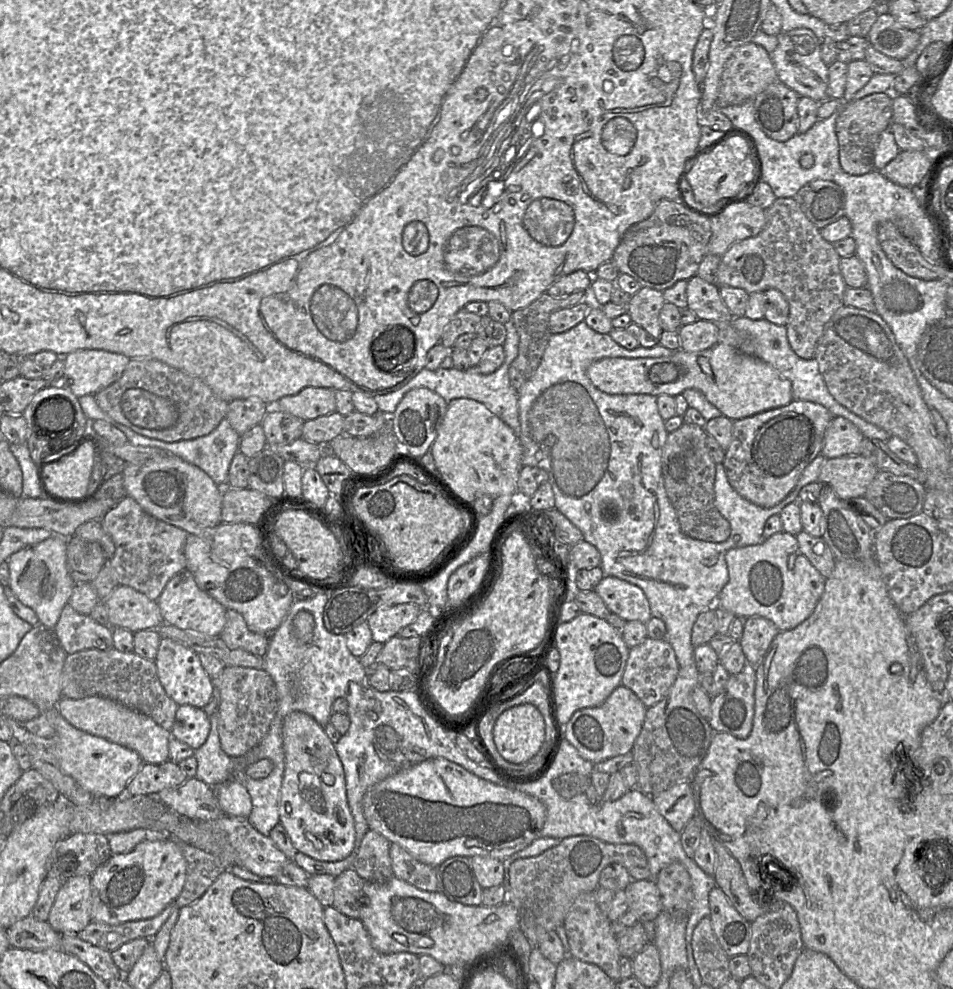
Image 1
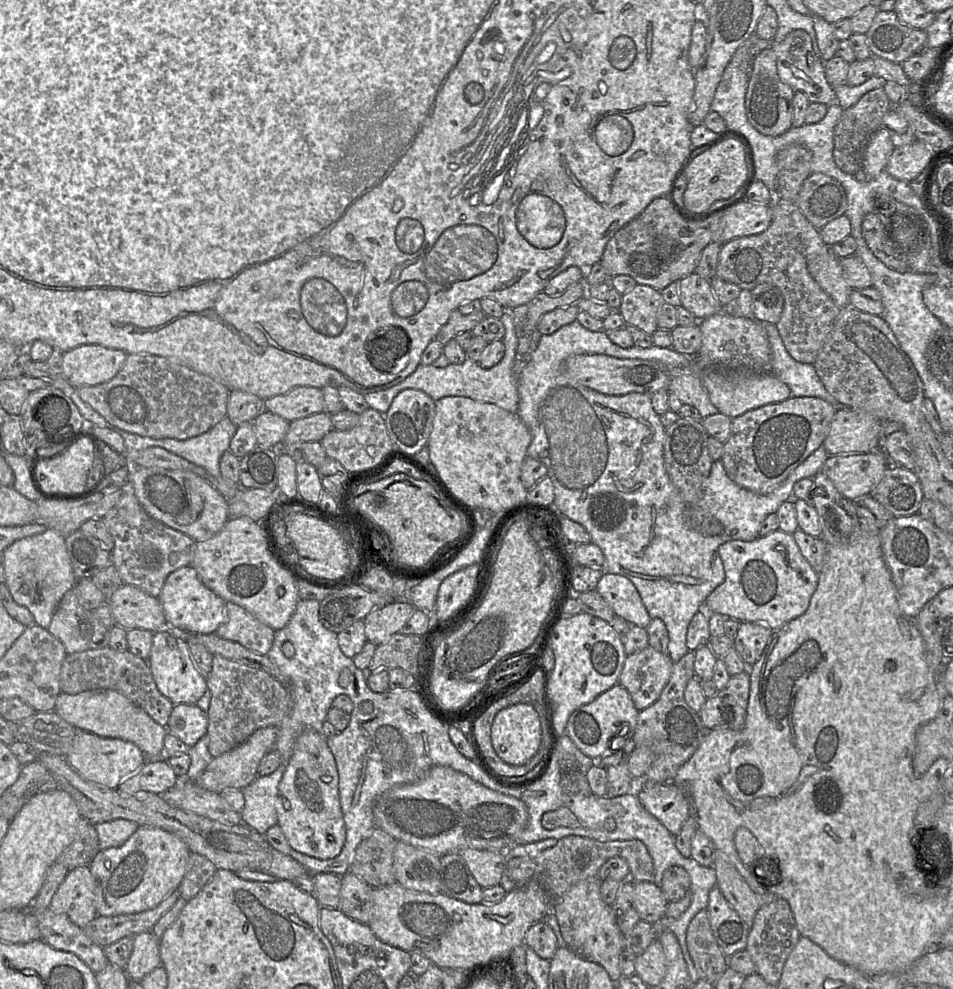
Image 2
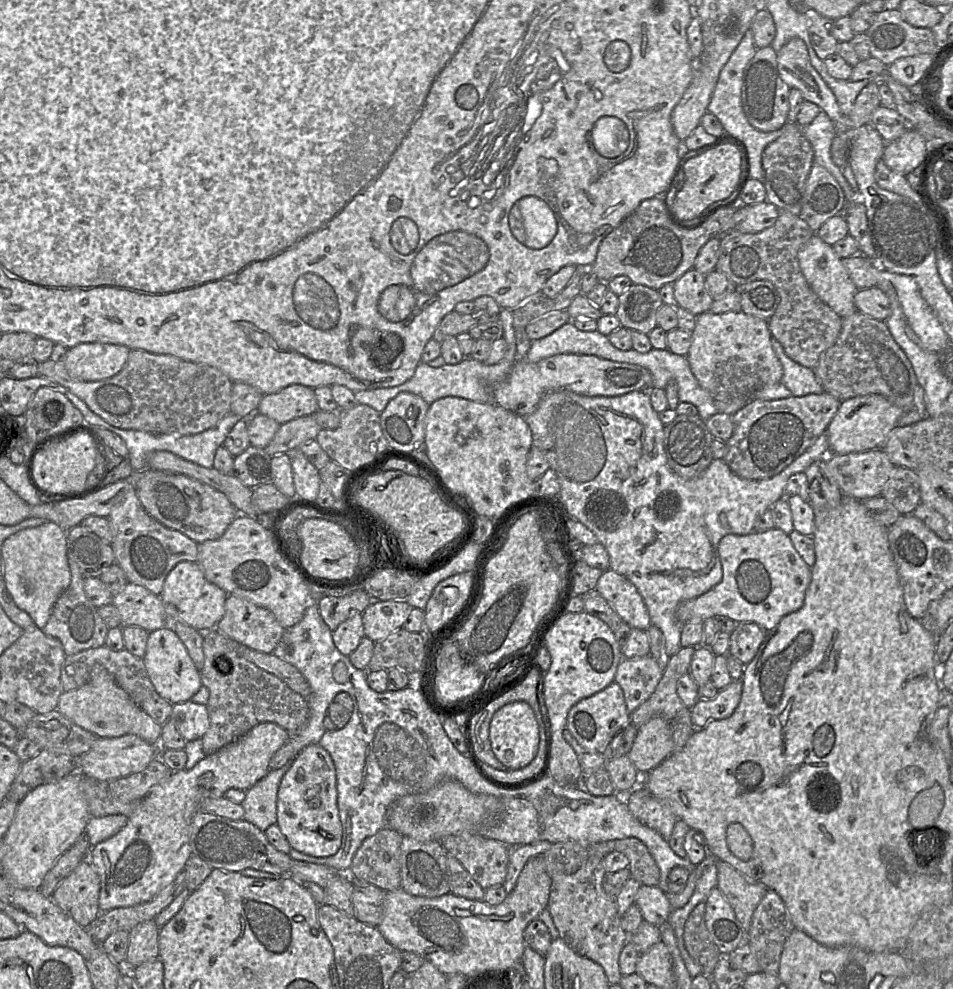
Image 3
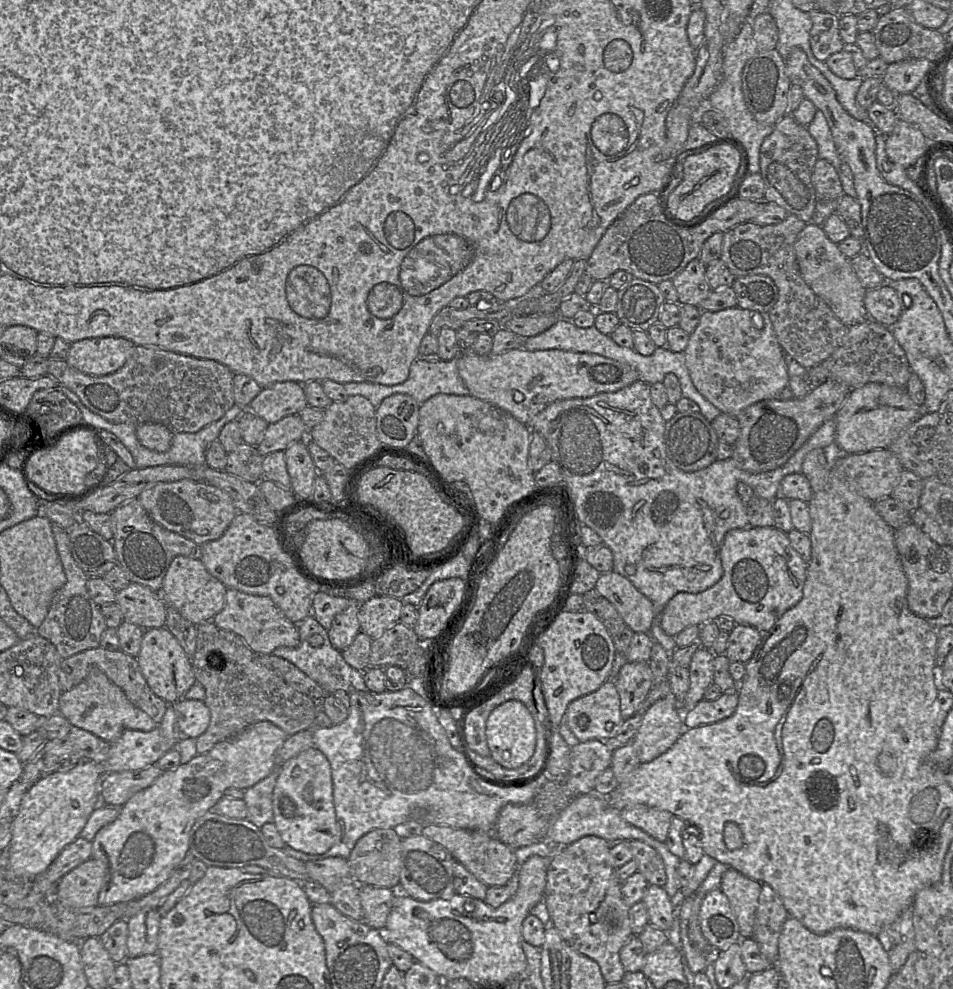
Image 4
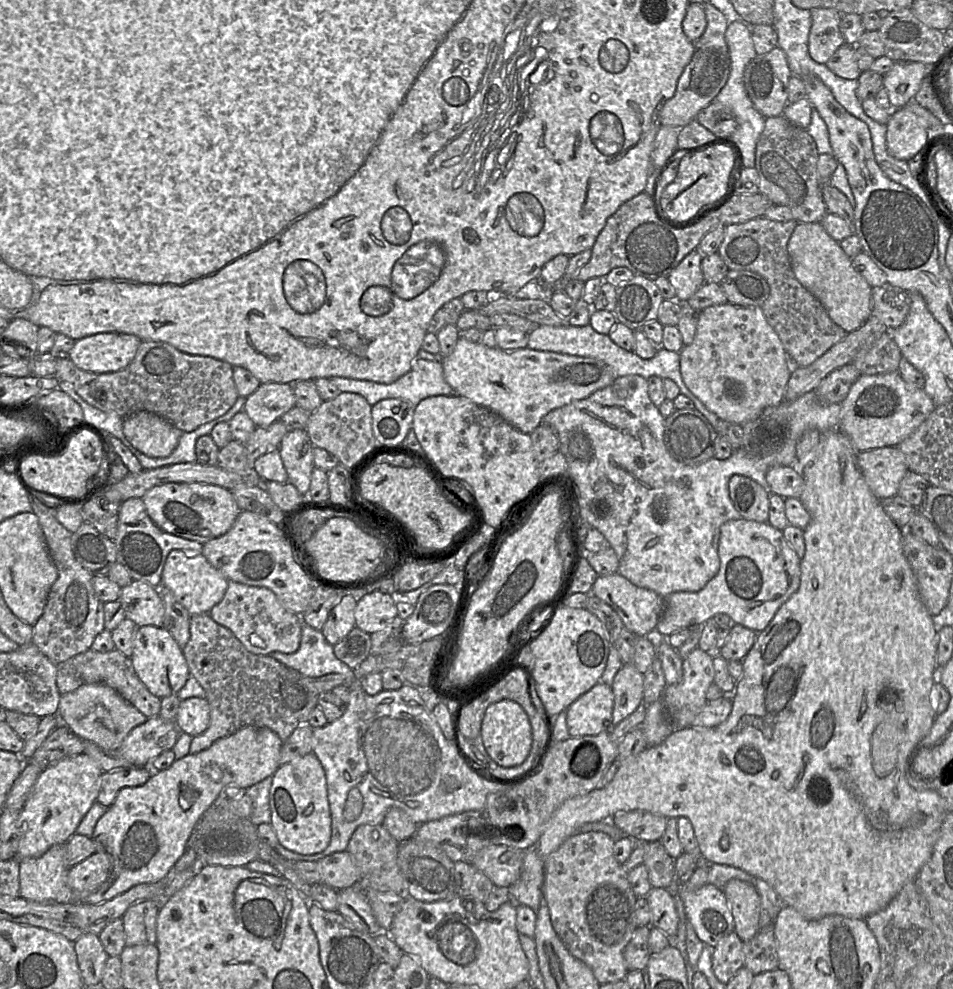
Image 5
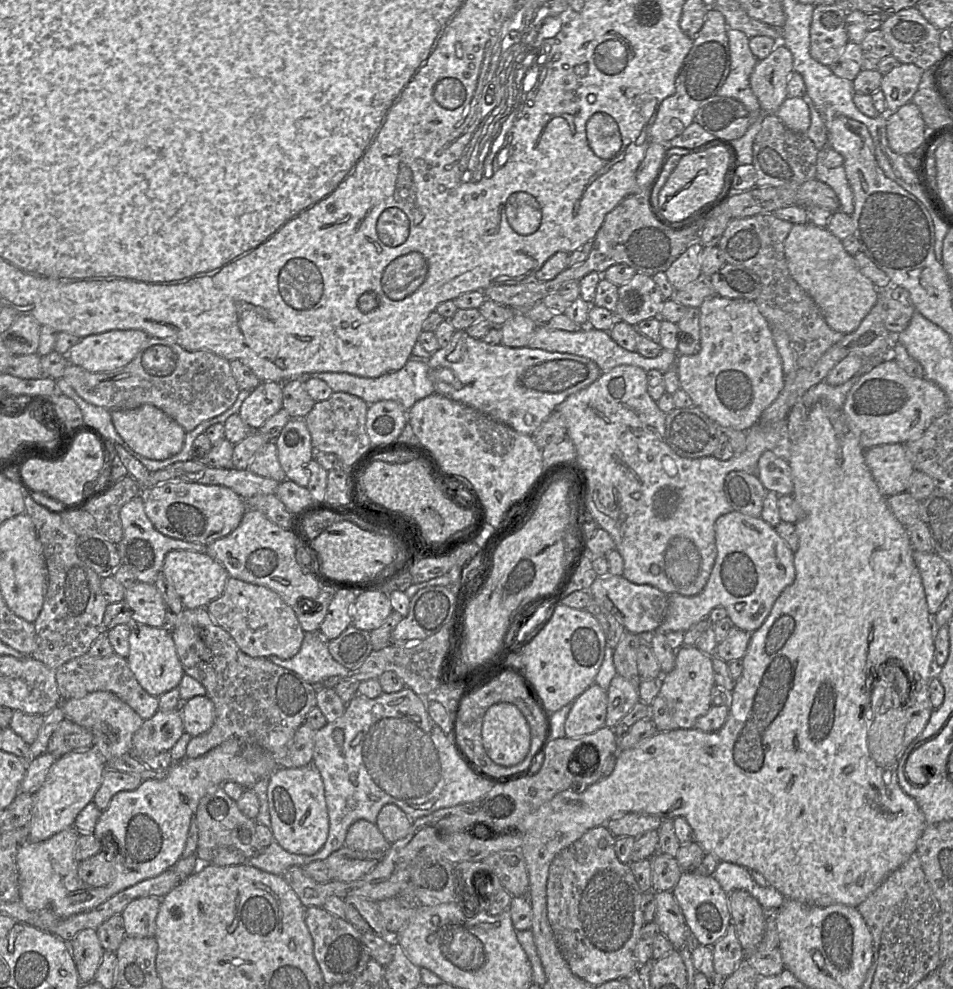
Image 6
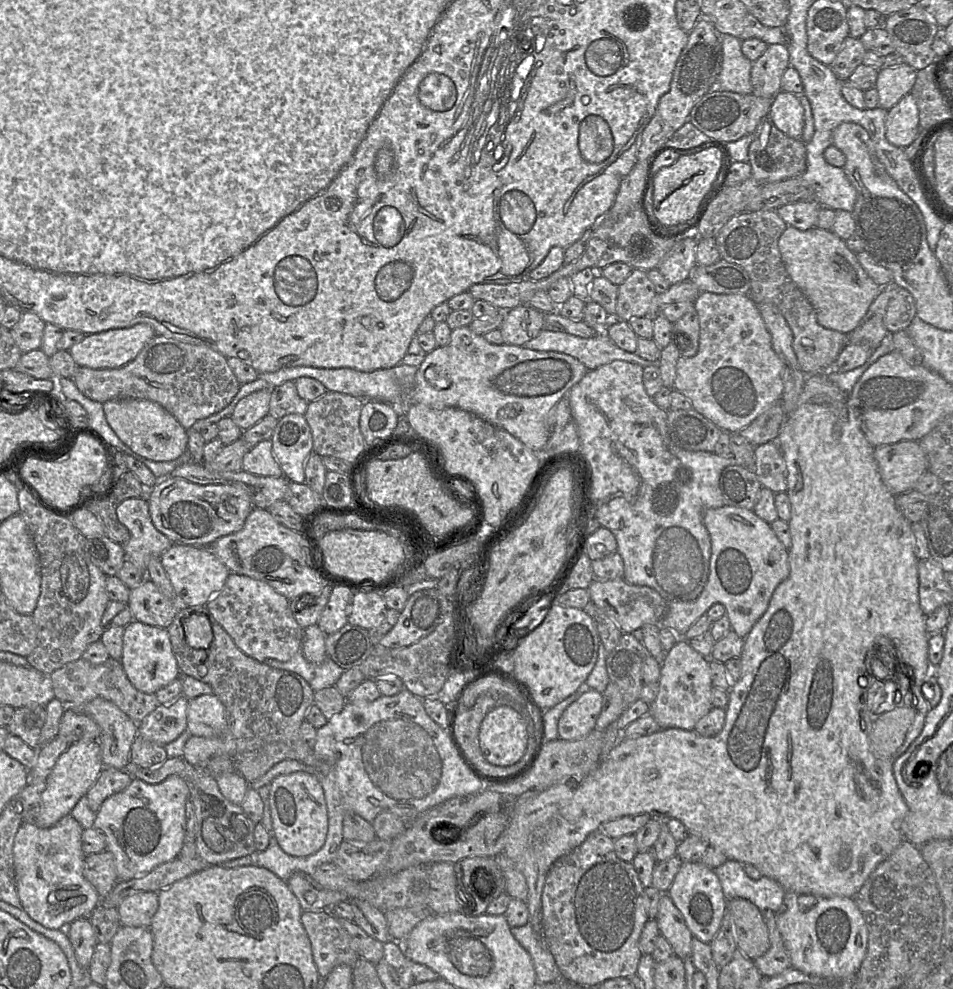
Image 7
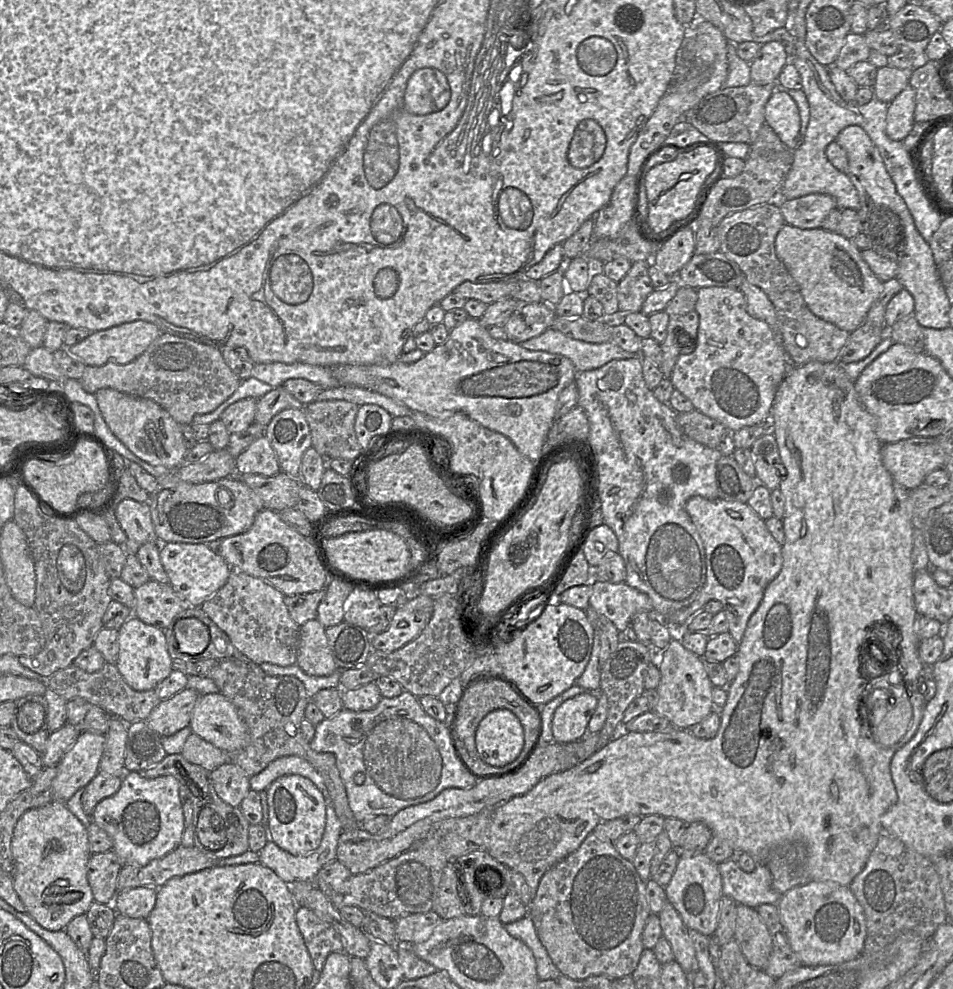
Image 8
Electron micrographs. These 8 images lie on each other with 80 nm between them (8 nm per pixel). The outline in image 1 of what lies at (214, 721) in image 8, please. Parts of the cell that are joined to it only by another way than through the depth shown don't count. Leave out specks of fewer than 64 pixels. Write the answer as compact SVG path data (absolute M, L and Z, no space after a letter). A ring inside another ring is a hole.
M179 705L170 734L196 750L206 742L210 730L210 717L202 708Z

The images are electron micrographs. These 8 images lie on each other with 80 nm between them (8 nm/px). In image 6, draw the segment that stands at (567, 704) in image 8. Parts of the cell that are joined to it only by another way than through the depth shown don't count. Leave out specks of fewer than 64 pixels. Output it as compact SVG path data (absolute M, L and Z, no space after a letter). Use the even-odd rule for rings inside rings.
M593 683L572 704L565 720L565 736L578 738L605 726L607 691Z

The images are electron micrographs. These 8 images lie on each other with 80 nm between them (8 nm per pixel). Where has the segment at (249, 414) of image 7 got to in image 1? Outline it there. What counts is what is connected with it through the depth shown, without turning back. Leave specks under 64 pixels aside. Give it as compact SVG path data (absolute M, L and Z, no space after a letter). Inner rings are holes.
M306 387L297 394L282 397L275 406L304 421L336 412L335 390Z

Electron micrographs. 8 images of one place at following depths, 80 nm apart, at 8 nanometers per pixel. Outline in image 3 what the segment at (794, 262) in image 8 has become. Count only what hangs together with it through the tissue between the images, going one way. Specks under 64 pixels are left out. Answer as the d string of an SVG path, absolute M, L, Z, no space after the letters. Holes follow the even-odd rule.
M815 233L800 249L798 260L809 286L835 313L840 317L847 317L857 311L854 296L858 289L851 280L843 260L836 254L832 245L824 242Z

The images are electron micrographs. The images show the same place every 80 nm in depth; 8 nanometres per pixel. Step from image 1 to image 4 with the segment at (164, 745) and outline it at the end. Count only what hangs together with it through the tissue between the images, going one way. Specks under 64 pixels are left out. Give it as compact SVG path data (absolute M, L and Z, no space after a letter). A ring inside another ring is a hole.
M91 666L87 677L77 686L62 692L58 712L72 725L110 744L118 740L126 730L149 732L157 726L150 716L132 704L122 689L97 666Z

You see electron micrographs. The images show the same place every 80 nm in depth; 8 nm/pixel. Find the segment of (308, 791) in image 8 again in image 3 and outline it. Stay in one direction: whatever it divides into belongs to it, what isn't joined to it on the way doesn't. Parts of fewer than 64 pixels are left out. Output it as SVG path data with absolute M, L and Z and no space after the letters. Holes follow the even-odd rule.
M310 744L302 749L283 775L277 792L276 814L276 824L291 848L314 857L332 856L339 850L342 839L342 826L337 806L336 771L330 754L319 744ZM314 785L319 785L320 791L317 796L307 800L307 791Z

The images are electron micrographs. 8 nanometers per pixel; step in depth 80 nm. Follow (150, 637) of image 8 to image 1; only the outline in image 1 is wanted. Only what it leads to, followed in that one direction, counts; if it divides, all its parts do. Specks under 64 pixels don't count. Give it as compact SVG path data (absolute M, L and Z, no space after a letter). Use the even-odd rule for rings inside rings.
M161 638L154 660L166 694L179 705L204 708L212 698L214 684L201 665L198 653L169 638Z

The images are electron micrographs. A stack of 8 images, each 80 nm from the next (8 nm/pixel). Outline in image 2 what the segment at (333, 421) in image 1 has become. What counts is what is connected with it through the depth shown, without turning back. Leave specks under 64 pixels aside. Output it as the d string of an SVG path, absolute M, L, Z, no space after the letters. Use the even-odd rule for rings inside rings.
M327 412L316 413L290 422L289 429L282 445L296 442L315 442L333 429L331 414Z

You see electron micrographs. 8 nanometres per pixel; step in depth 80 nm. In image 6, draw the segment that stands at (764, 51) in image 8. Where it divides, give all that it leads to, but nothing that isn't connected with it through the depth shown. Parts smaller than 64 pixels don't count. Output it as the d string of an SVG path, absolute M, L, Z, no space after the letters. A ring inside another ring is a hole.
M778 44L764 59L758 60L750 76L750 87L765 114L776 114L788 97L787 83L793 72L789 49Z

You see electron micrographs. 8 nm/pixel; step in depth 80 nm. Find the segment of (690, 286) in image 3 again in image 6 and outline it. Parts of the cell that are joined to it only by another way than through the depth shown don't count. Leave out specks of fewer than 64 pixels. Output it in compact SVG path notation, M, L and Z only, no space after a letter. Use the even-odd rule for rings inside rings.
M701 242L692 244L665 271L668 281L675 291L682 290L702 275L700 263L702 249Z

